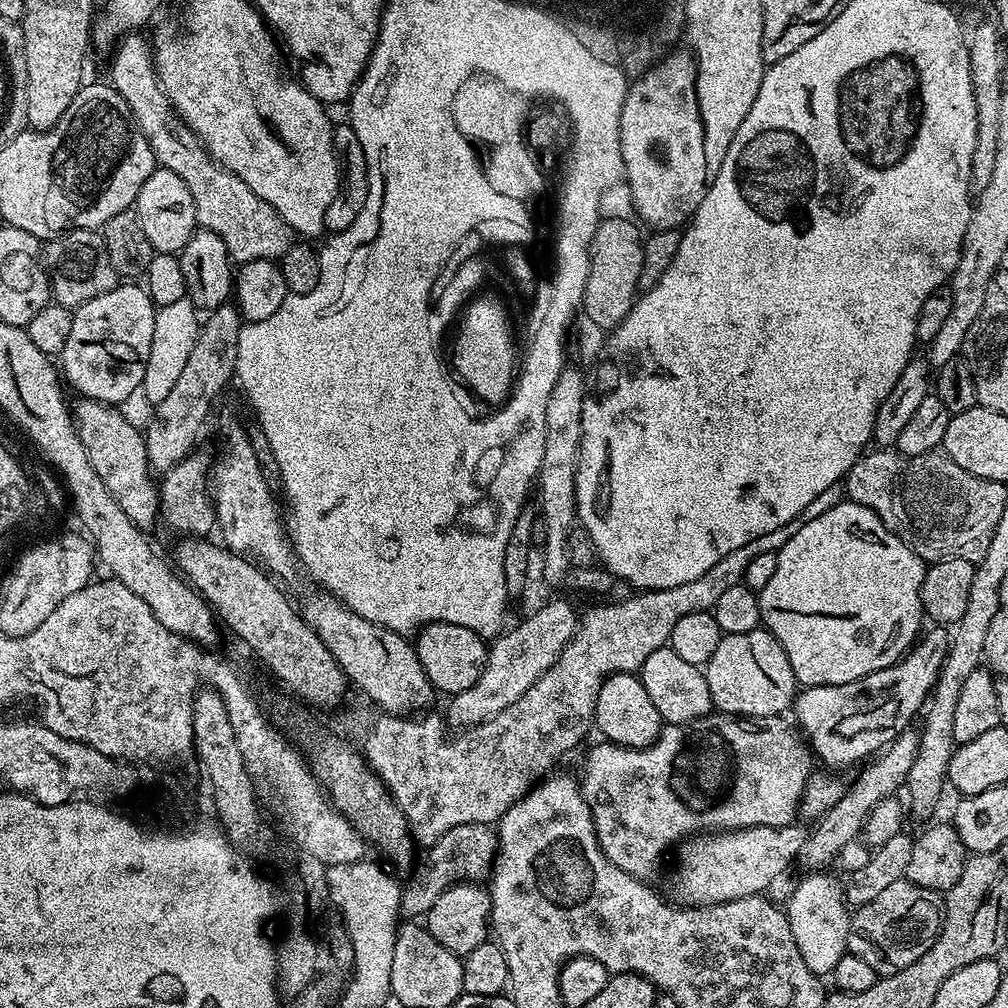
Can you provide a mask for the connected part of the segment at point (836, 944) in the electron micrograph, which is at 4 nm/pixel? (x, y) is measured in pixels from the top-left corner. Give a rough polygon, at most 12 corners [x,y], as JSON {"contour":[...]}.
{"contour":[[804,874],[786,903],[798,954],[831,977],[848,952],[841,881]]}

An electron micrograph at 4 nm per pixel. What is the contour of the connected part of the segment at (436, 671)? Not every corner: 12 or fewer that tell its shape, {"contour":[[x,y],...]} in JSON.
{"contour":[[425,624],[414,636],[437,693],[478,682],[485,637],[457,624]]}

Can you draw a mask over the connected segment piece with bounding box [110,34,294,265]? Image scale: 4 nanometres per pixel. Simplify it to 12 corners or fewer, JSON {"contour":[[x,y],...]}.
{"contour":[[125,35],[112,87],[197,225],[237,265],[279,261],[292,227],[204,149],[164,93],[151,43]]}

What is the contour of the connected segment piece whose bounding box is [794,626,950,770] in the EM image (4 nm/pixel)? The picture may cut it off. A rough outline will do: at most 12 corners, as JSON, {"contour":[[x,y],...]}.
{"contour":[[925,631],[895,664],[808,686],[795,723],[828,767],[917,719],[948,656]]}

